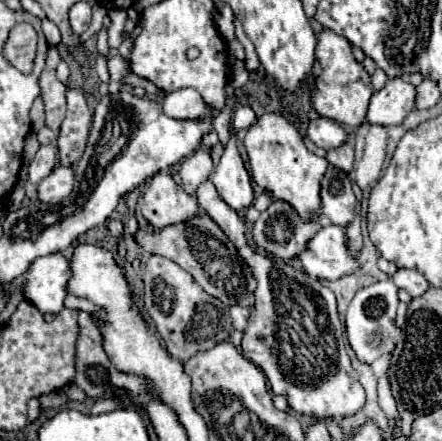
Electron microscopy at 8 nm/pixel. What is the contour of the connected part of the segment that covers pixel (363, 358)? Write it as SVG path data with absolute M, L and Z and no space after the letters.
M391 278L371 284L363 290L359 290L355 294L355 298L351 300L347 314L345 314L345 322L347 322L347 338L349 344L355 352L355 356L359 358L359 362L363 364L371 364L373 360L381 358L383 354L389 354L393 350L393 338L395 338L395 312L397 312L397 286L393 284Z

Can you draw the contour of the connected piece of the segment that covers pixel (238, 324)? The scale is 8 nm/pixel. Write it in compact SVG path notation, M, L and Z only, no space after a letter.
M233 304L233 306L231 306L231 318L233 318L233 328L235 328L235 330L245 330L247 318L249 318L249 308Z

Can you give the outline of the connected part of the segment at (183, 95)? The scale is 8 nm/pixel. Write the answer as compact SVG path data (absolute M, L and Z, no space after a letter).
M183 88L165 96L163 114L177 120L197 120L205 118L209 114L209 108L197 90Z

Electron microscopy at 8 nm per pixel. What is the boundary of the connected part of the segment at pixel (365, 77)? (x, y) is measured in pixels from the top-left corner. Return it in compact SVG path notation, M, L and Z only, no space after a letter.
M323 28L321 34L317 36L315 58L321 64L321 74L311 82L311 88L309 88L313 108L317 108L319 116L335 120L349 130L355 130L365 120L369 98L373 94L371 76L363 70L363 64L359 64L353 58L349 40L341 34L335 34L329 28Z

